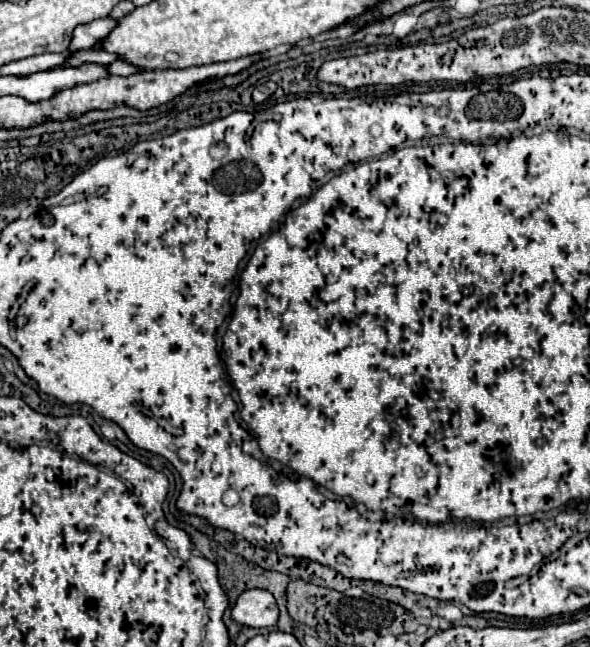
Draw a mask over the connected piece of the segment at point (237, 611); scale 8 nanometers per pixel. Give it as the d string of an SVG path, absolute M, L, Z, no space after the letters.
M246 590L232 608L232 618L244 626L270 628L278 620L278 606L268 590Z

